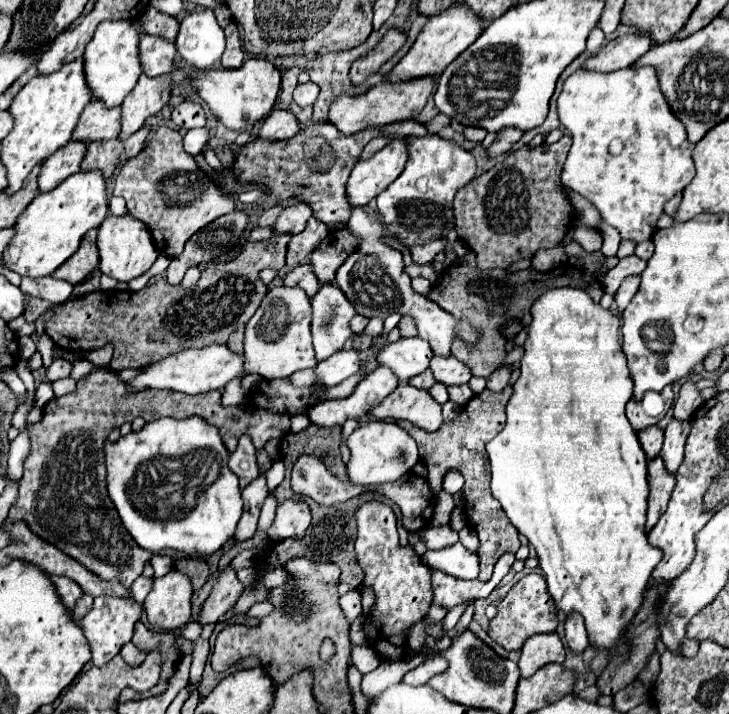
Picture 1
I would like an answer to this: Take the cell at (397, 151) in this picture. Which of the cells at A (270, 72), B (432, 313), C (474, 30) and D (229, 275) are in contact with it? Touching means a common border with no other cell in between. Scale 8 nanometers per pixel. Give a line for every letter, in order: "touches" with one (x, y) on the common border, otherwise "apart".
A: apart
B: touches (359, 206)
C: apart
D: apart

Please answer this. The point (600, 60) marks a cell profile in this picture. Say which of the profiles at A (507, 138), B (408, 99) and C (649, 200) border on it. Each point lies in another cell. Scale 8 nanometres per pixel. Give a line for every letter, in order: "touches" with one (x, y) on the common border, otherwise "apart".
A: apart
B: apart
C: touches (603, 72)

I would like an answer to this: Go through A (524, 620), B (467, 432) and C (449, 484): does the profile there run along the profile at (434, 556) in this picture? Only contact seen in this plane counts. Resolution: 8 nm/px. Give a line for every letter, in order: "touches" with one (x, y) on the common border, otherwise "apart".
A: apart
B: touches (478, 564)
C: apart

